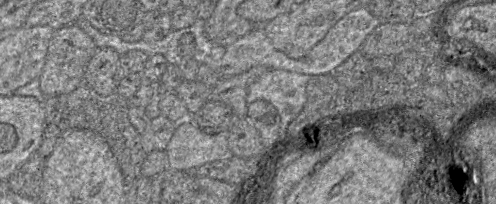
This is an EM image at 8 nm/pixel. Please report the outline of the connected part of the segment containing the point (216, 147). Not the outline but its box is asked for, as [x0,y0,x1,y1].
[165,119,234,171]

